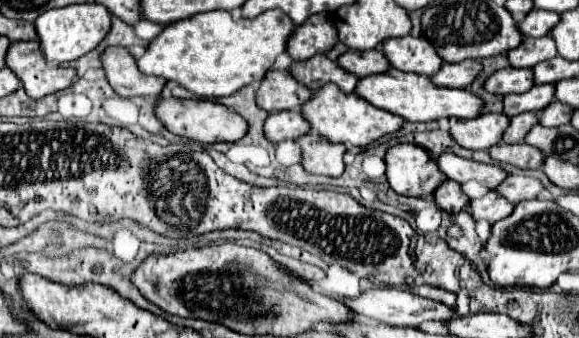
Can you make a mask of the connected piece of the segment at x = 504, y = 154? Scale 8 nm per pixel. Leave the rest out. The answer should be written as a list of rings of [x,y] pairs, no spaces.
[[[527,143],[495,145],[493,149],[489,149],[489,155],[497,163],[511,163],[521,169],[539,169],[541,163],[545,161],[545,155],[537,147],[527,145]]]

